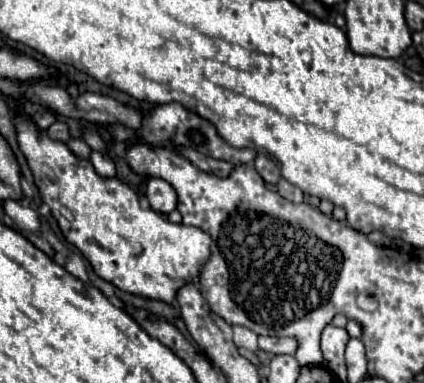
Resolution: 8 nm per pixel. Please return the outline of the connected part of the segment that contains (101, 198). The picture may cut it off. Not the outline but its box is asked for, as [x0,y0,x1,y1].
[17,117,211,305]

